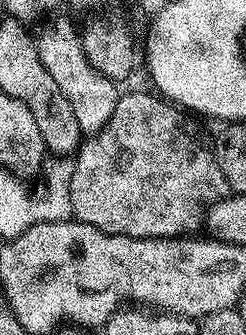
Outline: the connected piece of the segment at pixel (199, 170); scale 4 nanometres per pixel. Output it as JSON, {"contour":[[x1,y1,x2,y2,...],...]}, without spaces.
{"contour":[[125,91,110,122,76,149,72,176,70,172,66,180,75,219,115,236,184,238,199,233,204,215,229,196,216,153,200,129,201,121,155,99,146,92]]}

